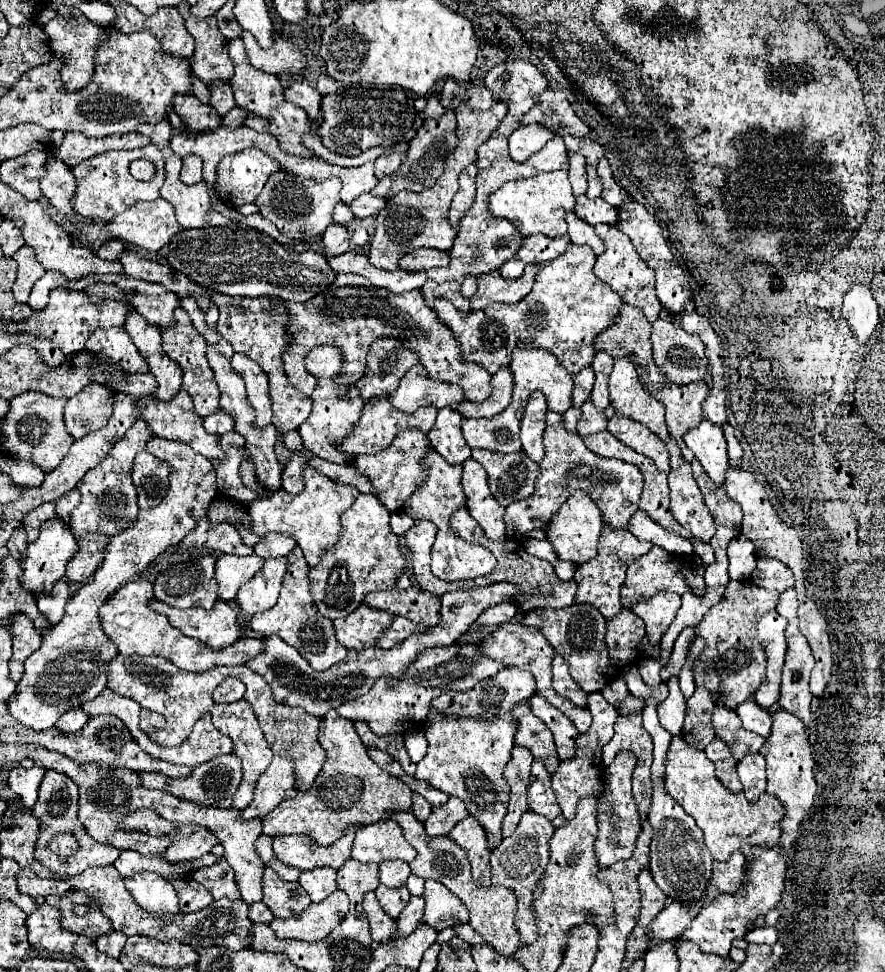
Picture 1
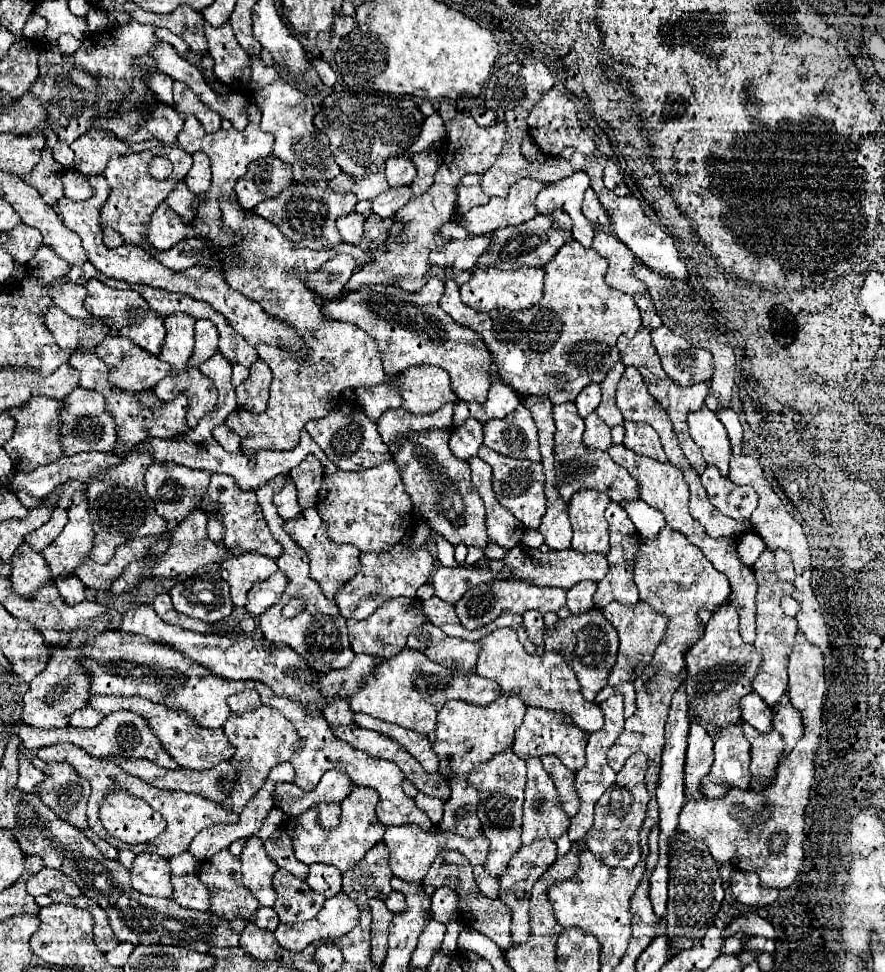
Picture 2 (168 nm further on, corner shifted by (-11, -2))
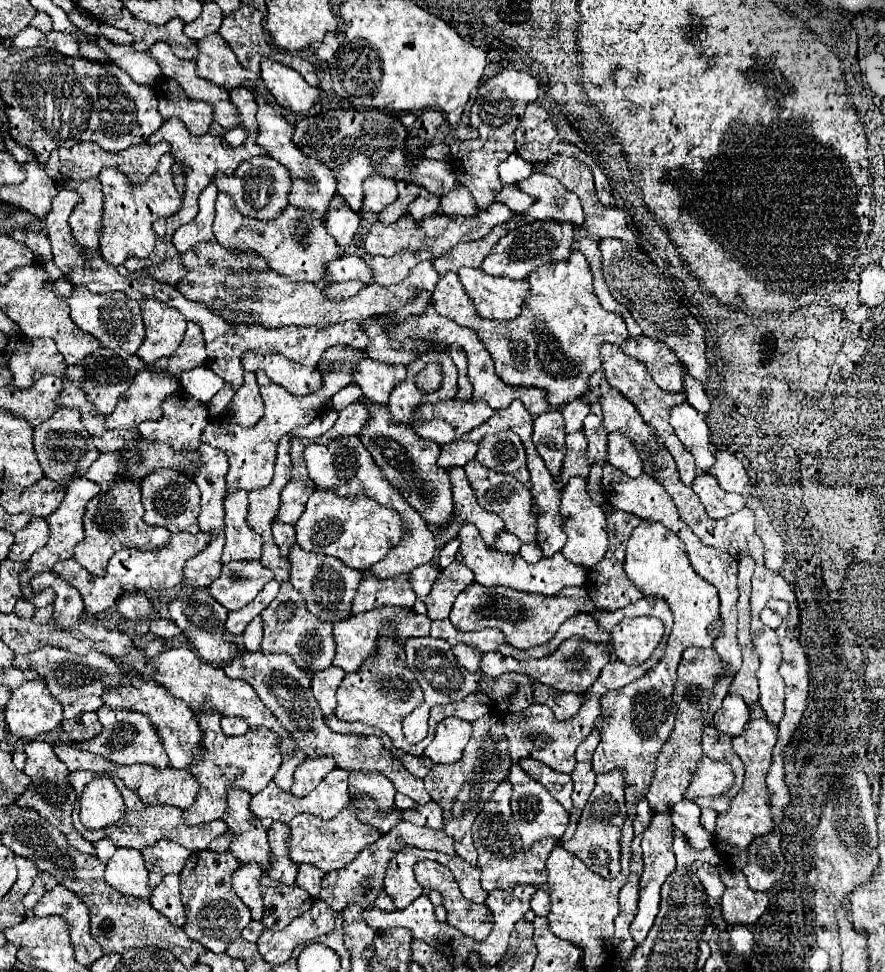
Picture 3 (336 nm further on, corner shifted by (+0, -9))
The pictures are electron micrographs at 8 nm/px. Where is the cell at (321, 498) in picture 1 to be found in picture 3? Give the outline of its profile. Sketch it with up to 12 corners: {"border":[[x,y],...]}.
{"border":[[298,544],[290,582],[320,620],[350,616],[360,572]]}

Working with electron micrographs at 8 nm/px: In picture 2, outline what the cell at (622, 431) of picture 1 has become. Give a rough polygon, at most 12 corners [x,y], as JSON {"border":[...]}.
{"border":[[625,421],[623,445],[637,455],[667,461],[659,435],[647,423]]}

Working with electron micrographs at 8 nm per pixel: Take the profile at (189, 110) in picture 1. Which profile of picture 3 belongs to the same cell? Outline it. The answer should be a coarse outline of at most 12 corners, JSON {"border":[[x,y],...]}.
{"border":[[168,78],[154,92],[164,120],[180,118],[194,136],[210,132],[212,106],[190,100]]}

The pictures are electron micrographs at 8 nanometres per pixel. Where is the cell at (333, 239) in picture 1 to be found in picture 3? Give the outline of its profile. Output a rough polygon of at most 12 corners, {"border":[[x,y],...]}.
{"border":[[348,206],[330,210],[326,230],[338,246],[348,246],[360,216]]}

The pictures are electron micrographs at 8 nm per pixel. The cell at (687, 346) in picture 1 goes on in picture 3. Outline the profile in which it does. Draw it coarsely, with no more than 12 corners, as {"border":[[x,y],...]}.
{"border":[[628,338],[624,354],[644,362],[662,390],[680,392],[688,370],[664,342]]}

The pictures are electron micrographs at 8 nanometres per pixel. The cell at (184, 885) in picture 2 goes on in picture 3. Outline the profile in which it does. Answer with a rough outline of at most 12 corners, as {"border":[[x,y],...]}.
{"border":[[164,876],[150,904],[172,924],[184,926],[186,910],[180,882]]}

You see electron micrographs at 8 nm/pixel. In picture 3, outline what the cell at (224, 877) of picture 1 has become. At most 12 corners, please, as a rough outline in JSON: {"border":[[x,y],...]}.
{"border":[[194,852],[180,872],[186,934],[212,952],[250,922],[232,852]]}

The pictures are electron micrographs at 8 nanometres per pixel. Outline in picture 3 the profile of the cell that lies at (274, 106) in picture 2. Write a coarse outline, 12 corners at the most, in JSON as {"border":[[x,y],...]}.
{"border":[[266,96],[258,102],[258,144],[292,174],[292,206],[326,216],[336,176],[308,158]]}

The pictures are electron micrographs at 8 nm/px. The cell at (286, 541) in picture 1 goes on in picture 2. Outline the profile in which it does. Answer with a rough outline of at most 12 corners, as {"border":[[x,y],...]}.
{"border":[[213,475],[203,509],[221,505],[225,547],[233,555],[277,559],[255,491]]}

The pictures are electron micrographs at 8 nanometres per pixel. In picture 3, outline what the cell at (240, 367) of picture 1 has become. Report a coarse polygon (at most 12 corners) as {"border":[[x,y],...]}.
{"border":[[256,374],[244,384],[224,410],[224,418],[254,426],[264,414]]}

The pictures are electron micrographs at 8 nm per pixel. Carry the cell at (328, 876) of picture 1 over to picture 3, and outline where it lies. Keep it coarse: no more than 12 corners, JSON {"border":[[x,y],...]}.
{"border":[[310,864],[298,866],[296,886],[318,900],[324,872]]}

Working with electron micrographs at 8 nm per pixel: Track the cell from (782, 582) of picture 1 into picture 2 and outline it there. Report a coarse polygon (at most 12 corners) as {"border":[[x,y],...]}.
{"border":[[773,553],[753,563],[761,667],[753,691],[777,705],[797,623],[779,607],[793,583],[775,575]]}

